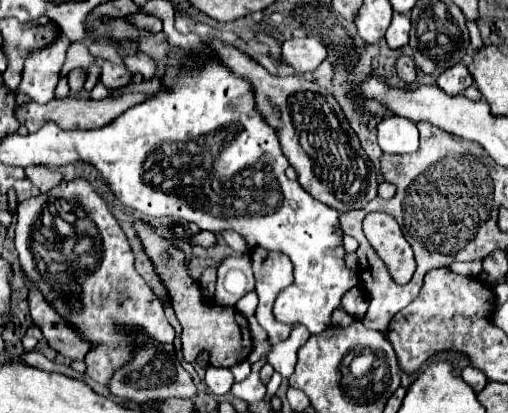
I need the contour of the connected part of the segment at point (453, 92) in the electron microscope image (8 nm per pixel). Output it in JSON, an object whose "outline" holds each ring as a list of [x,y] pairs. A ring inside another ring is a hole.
{"outline":[[[455,64],[453,68],[447,68],[435,82],[445,94],[449,96],[457,96],[463,94],[465,88],[469,88],[473,84],[469,70],[463,64]]]}

